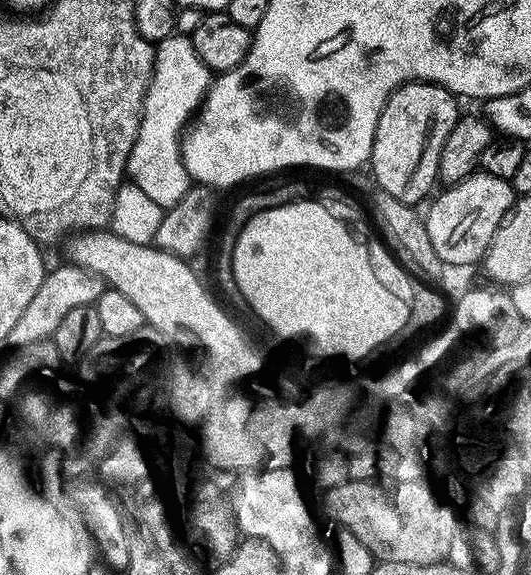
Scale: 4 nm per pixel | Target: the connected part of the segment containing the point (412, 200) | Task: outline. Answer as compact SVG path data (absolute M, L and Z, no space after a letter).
M406 82L393 91L393 95L385 102L375 128L375 140L371 148L368 165L373 166L373 178L376 189L395 196L395 200L403 200L403 204L417 206L430 197L429 189L438 181L437 169L441 163L441 153L445 147L451 128L459 120L457 114L458 99L447 88L437 86L434 82Z

